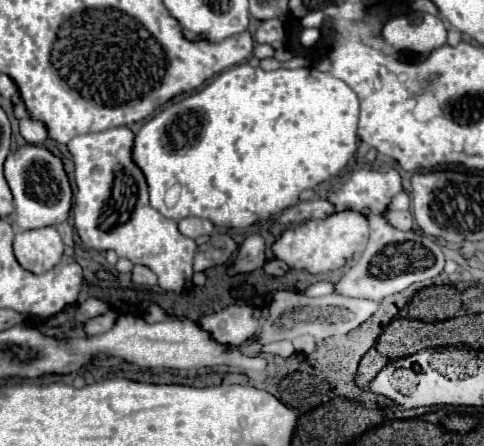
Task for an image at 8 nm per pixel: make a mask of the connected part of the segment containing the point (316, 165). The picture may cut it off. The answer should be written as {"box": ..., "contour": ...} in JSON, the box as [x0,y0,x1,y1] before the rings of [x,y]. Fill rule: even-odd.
{"box":[133,62,359,228],"contour":[[[247,62],[233,66],[231,70],[221,72],[211,84],[207,84],[203,90],[189,94],[187,98],[171,104],[169,108],[161,110],[155,114],[149,122],[141,126],[141,130],[135,134],[135,144],[133,144],[133,160],[139,164],[141,172],[145,174],[147,186],[149,186],[149,202],[155,210],[159,210],[165,218],[171,218],[175,222],[195,216],[195,218],[205,218],[211,220],[215,226],[227,226],[227,228],[249,228],[259,220],[267,220],[271,216],[281,214],[283,210],[295,206],[299,202],[299,194],[307,188],[315,188],[317,184],[337,176],[351,156],[357,150],[357,120],[359,120],[359,98],[355,92],[339,78],[315,70],[315,68],[297,68],[297,70],[263,70],[263,68],[253,68]]]}

